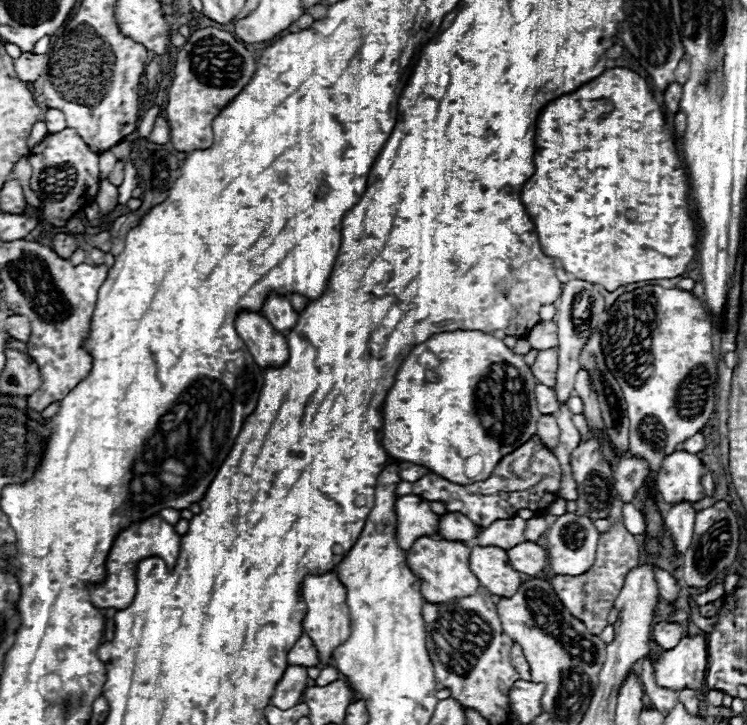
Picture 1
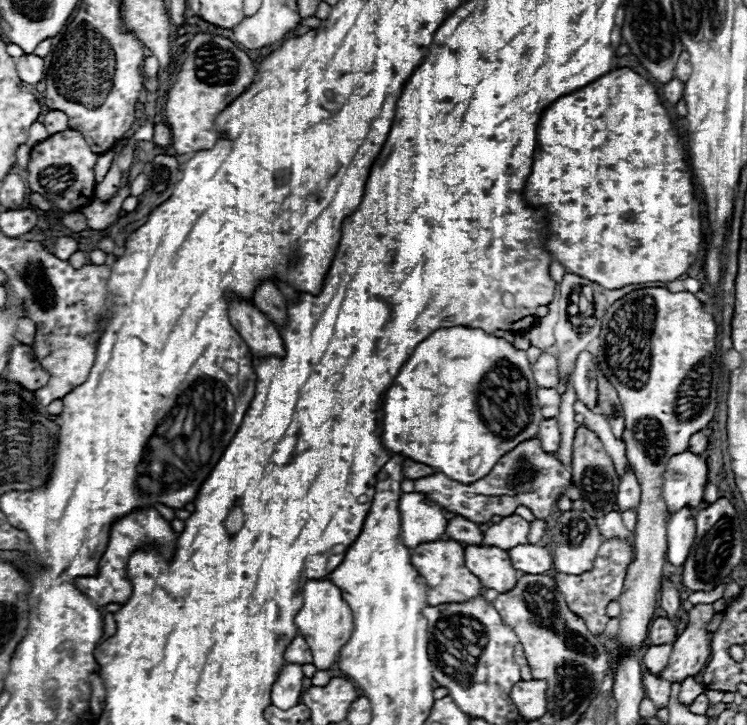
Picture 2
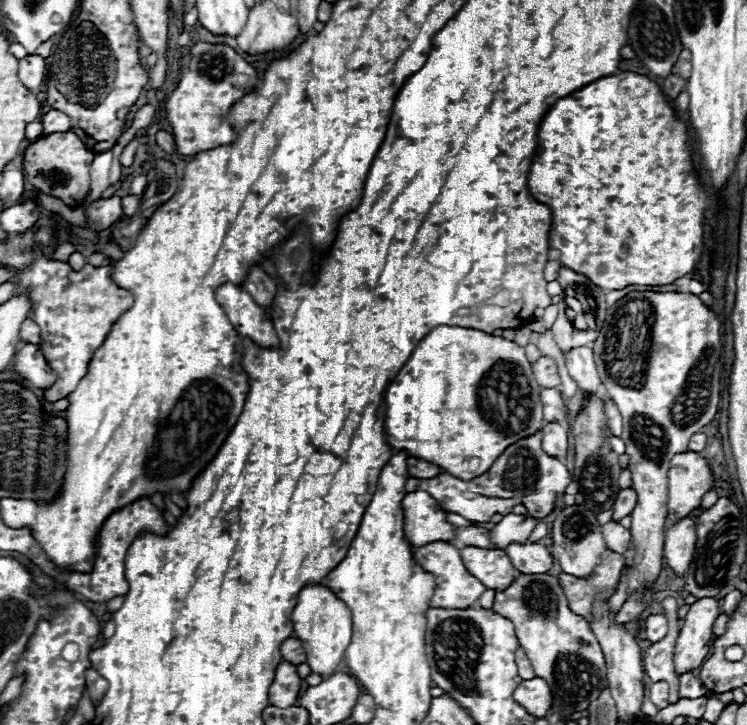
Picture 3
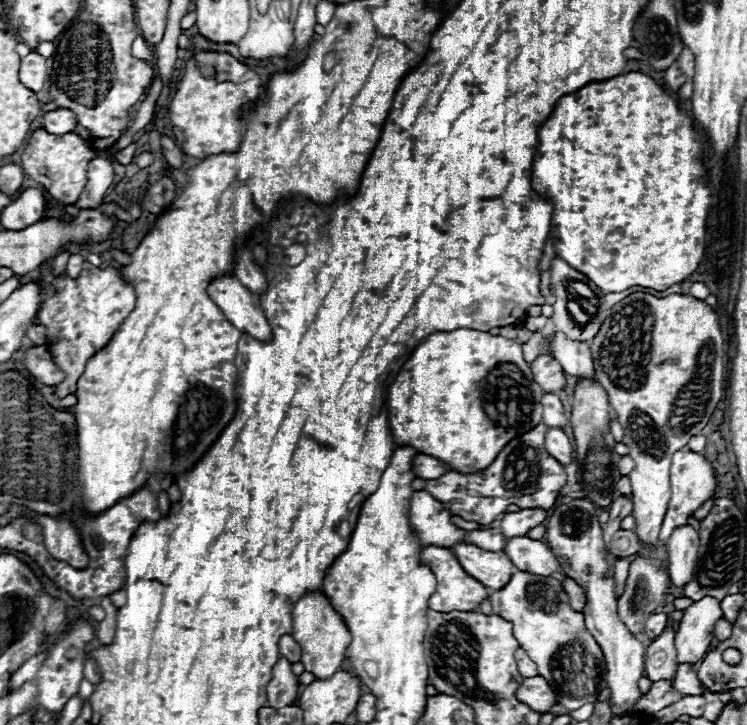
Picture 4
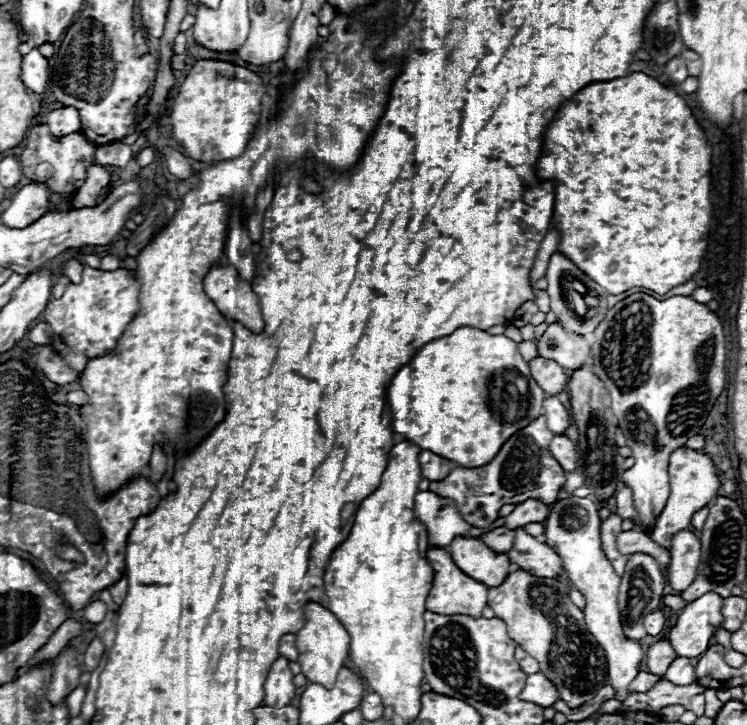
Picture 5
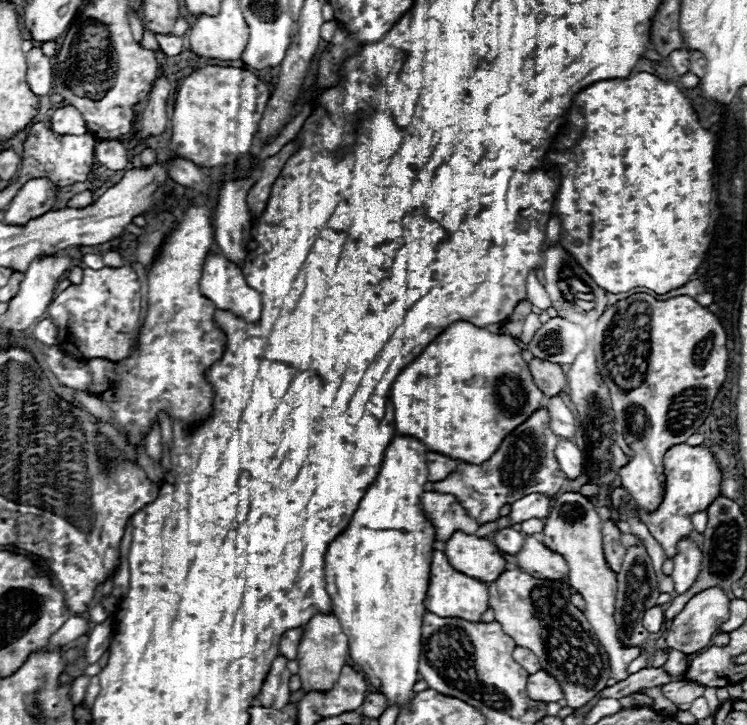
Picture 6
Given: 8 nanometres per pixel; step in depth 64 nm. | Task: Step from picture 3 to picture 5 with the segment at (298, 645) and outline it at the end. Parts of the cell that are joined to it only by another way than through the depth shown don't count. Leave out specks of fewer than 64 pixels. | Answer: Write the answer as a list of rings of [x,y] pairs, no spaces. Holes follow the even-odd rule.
[[[284,634],[280,638],[280,654],[290,660],[296,662],[298,660],[298,650],[296,650],[296,636],[294,634]]]

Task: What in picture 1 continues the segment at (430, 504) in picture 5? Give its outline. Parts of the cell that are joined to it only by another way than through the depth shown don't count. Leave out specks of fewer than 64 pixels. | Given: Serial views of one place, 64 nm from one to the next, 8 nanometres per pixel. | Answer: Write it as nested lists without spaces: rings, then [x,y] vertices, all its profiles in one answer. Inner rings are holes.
[[[400,496],[396,500],[396,540],[402,550],[408,550],[420,536],[432,536],[438,524],[426,500],[418,496]]]

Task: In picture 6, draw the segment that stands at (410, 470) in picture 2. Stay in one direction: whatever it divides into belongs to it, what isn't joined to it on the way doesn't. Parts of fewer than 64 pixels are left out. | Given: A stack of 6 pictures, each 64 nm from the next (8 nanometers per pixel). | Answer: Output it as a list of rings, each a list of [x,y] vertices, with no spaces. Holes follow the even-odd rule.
[[[428,452],[426,454],[426,468],[428,468],[428,480],[430,482],[438,482],[444,480],[448,474],[452,474],[456,470],[460,462],[436,452]]]

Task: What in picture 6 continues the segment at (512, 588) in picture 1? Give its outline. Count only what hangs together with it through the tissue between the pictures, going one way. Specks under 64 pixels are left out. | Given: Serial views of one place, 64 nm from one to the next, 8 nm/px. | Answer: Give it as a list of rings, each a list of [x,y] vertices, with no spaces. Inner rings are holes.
[[[454,532],[446,542],[444,554],[458,572],[486,584],[494,582],[506,570],[506,560],[498,548],[490,540],[472,534]]]

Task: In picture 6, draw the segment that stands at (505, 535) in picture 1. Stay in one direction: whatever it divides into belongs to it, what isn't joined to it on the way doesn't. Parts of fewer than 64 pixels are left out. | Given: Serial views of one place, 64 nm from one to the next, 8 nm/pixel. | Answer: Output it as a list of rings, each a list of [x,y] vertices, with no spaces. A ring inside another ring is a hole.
[[[530,494],[524,496],[522,500],[516,500],[512,504],[512,512],[510,512],[510,522],[512,524],[520,524],[526,522],[530,518],[546,518],[550,512],[550,500],[542,494]]]

